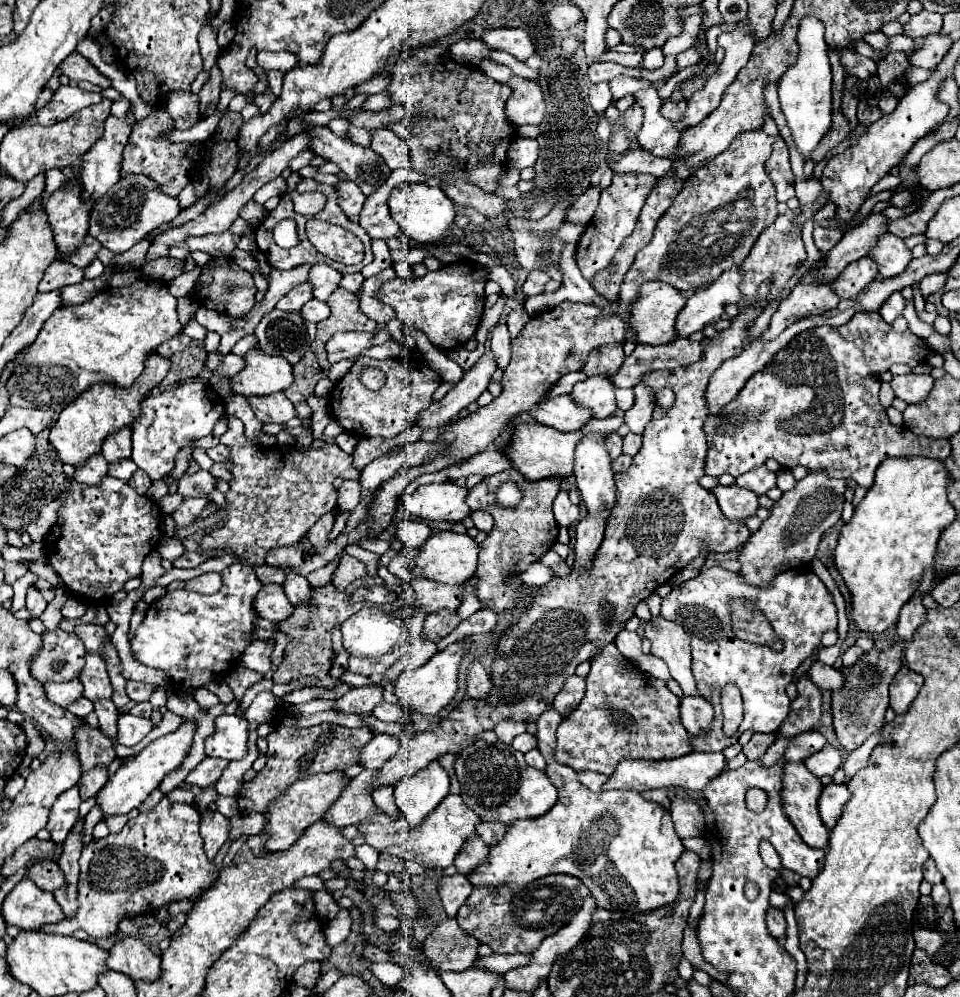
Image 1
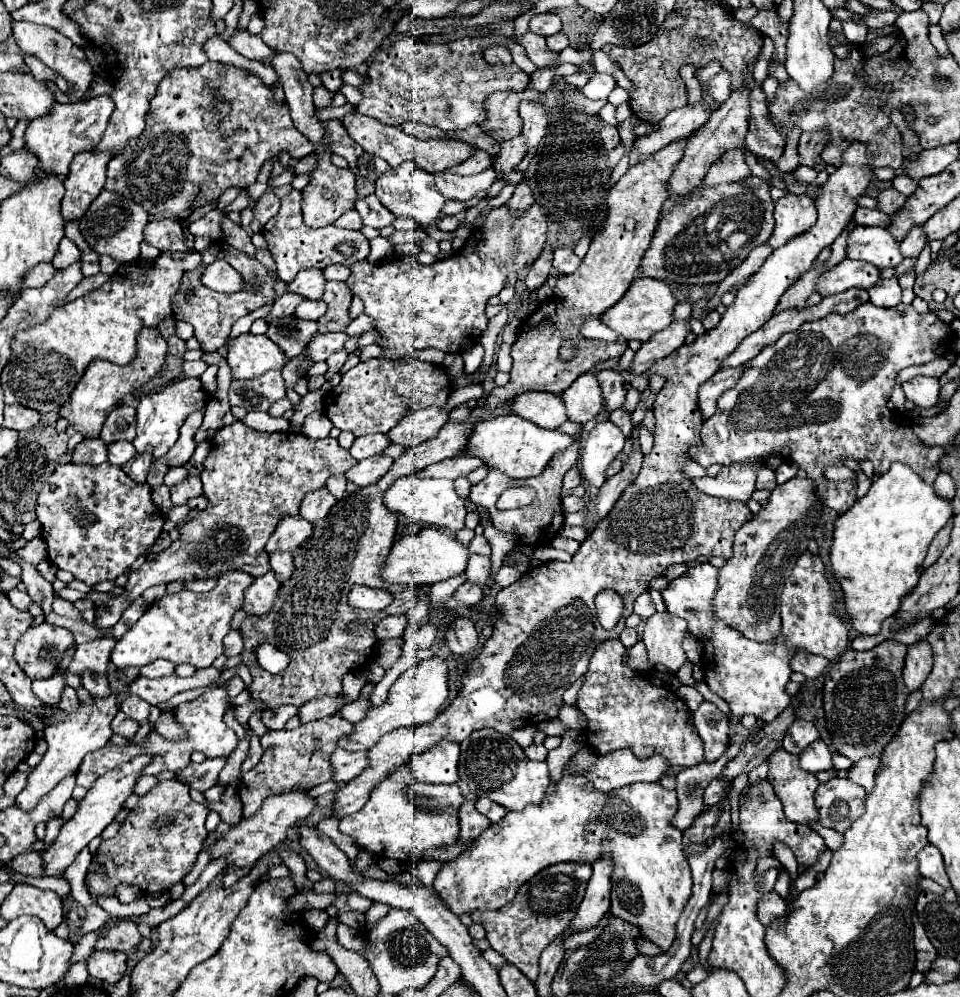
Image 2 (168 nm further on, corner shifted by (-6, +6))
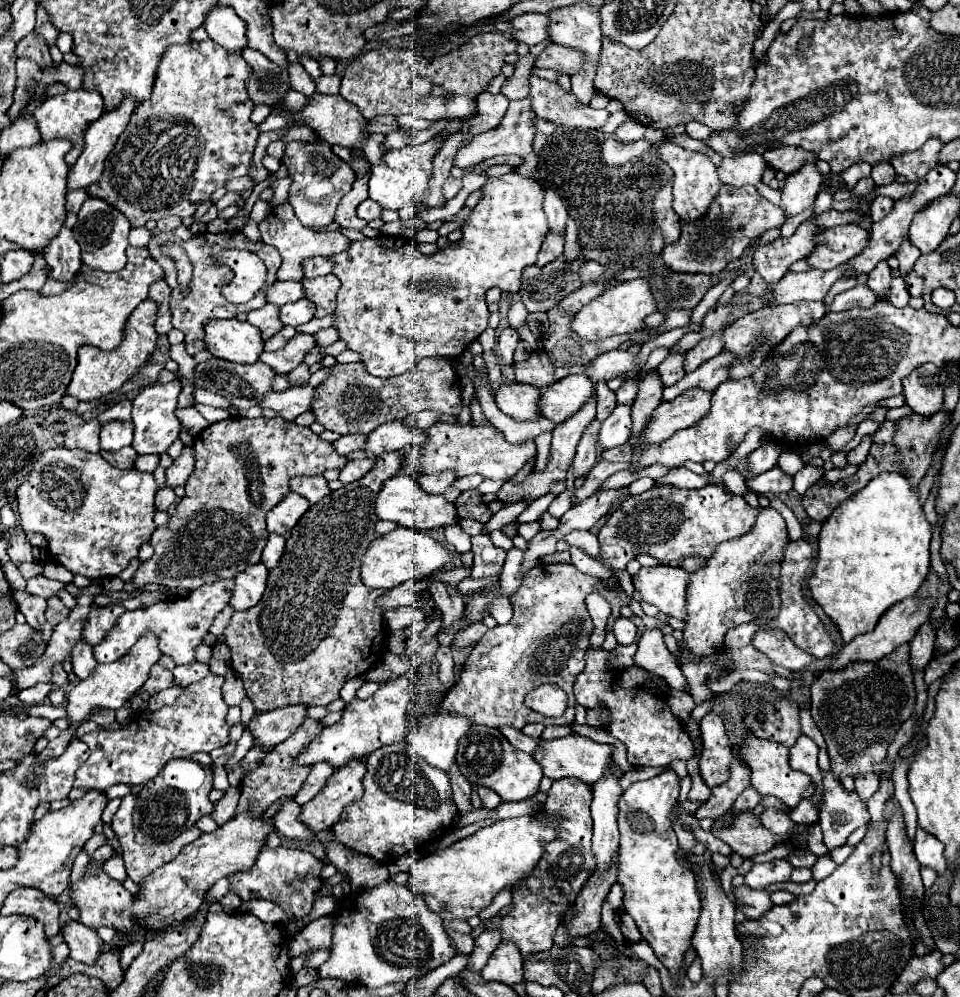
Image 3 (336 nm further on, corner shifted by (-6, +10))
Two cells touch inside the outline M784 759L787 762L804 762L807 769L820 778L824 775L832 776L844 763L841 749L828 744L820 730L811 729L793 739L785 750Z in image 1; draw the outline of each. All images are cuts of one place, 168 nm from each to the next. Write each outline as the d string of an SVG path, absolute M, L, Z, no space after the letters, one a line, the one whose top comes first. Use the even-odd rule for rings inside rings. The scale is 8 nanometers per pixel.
M807 729L806 732L798 734L796 739L793 739L789 748L785 750L784 759L787 762L805 762L805 759L823 750L827 744L827 739L820 730Z
M827 744L823 750L811 755L805 759L804 765L807 769L822 778L824 775L833 775L837 769L842 768L844 763L843 753L841 749L834 747L834 745Z

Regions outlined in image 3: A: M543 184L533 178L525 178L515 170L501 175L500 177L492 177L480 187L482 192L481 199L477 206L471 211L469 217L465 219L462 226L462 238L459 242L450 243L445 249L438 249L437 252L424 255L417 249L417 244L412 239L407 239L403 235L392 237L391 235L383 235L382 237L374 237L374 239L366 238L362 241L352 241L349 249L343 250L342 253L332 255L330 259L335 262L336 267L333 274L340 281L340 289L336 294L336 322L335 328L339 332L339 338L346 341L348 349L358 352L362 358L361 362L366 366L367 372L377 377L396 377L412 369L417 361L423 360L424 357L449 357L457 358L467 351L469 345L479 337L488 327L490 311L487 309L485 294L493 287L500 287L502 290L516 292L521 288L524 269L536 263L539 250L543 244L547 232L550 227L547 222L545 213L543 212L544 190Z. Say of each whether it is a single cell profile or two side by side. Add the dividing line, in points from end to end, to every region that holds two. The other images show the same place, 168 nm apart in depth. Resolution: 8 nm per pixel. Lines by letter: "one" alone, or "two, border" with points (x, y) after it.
A: one

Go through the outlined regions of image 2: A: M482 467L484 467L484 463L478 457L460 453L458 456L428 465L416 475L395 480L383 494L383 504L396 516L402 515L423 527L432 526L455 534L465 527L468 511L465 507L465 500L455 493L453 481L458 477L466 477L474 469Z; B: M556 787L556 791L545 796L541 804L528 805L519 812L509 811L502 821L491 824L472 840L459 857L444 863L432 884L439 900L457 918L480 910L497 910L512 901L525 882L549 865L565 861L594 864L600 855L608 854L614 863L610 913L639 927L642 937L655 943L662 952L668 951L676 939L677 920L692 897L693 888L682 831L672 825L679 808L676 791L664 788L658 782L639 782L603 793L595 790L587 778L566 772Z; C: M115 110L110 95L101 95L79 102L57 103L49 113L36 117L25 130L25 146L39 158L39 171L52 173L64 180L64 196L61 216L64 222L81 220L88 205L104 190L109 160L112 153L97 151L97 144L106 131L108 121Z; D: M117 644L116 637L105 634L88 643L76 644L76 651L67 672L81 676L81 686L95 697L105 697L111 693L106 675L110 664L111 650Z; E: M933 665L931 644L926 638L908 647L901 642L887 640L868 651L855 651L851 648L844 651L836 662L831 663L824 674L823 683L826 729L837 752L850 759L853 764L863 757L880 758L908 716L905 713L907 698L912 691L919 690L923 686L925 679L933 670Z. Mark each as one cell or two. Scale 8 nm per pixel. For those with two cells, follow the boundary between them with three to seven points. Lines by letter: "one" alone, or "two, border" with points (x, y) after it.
A: two, border (415, 475), (420, 478), (441, 477), (452, 481)
B: one
C: two, border (95, 150), (82, 150), (79, 152), (70, 161), (68, 172), (63, 179)
D: two, border (105, 674), (83, 671), (79, 675)
E: two, border (908, 647), (904, 656), (901, 675), (906, 688), (910, 692)

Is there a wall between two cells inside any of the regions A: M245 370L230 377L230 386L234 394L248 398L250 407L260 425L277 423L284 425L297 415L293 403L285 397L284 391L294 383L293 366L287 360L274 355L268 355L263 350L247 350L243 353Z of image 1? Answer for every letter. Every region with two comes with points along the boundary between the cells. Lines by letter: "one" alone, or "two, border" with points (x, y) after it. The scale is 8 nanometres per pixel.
A: two, border (283, 393), (265, 395), (248, 398)

